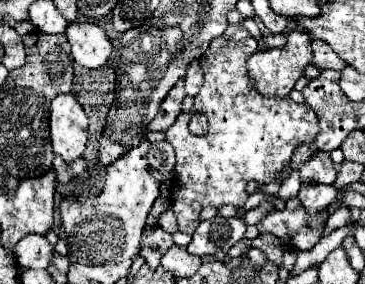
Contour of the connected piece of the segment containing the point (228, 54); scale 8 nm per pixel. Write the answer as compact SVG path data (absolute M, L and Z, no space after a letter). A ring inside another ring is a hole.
M229 25L223 37L217 37L201 57L205 83L195 97L193 109L181 113L165 131L165 137L177 155L171 209L181 233L195 233L199 213L207 205L245 205L245 187L249 181L271 183L291 159L295 147L313 141L319 133L317 115L307 103L295 103L289 97L267 99L255 91L247 71L247 57L255 53L255 49L257 41L243 25ZM197 111L205 113L209 121L209 131L203 137L197 137L187 129L191 115Z

